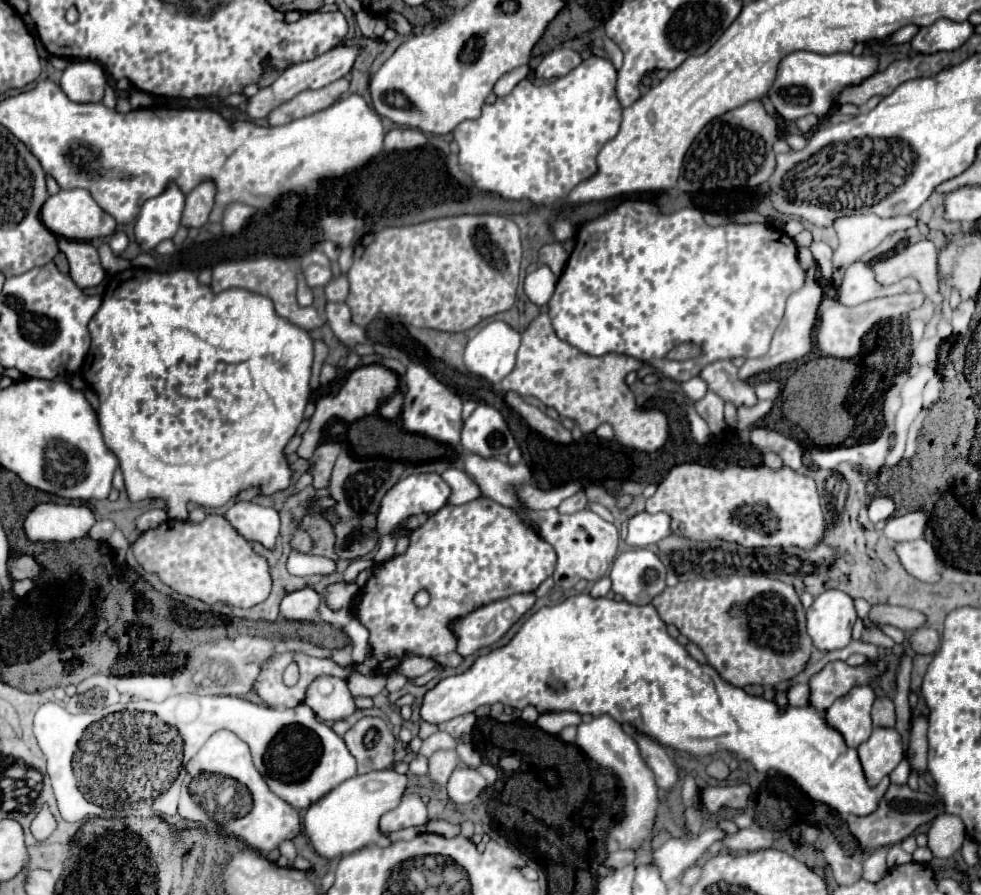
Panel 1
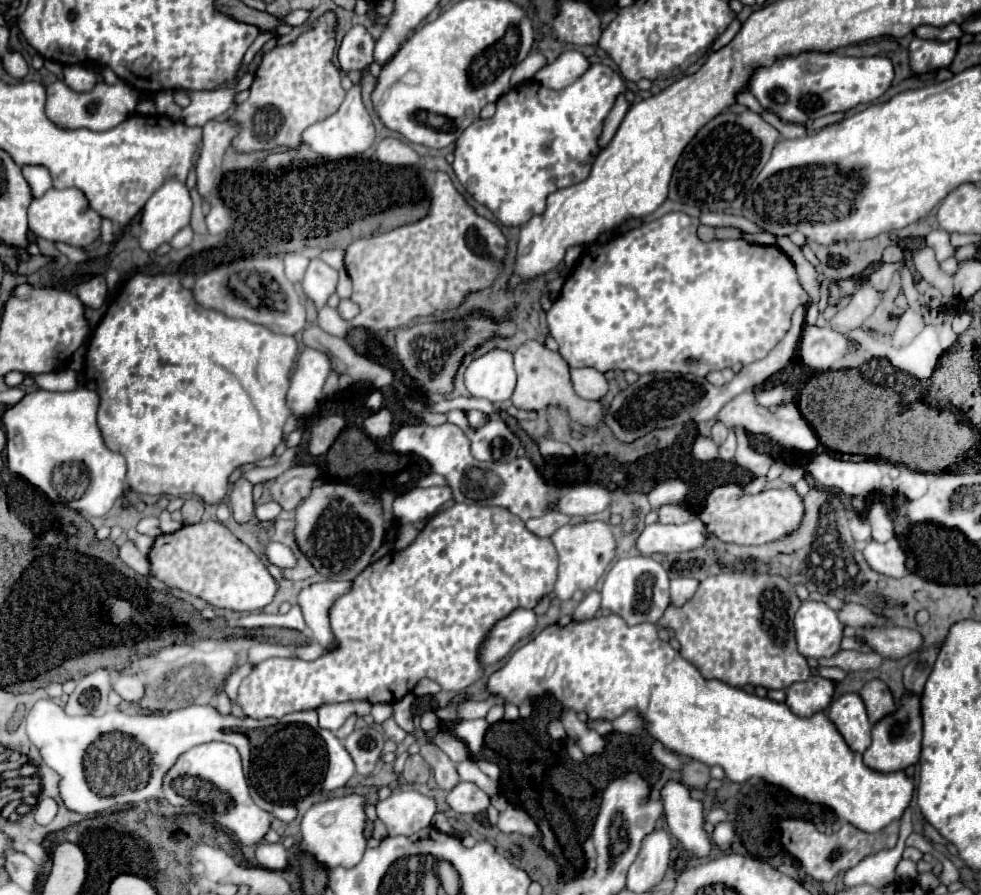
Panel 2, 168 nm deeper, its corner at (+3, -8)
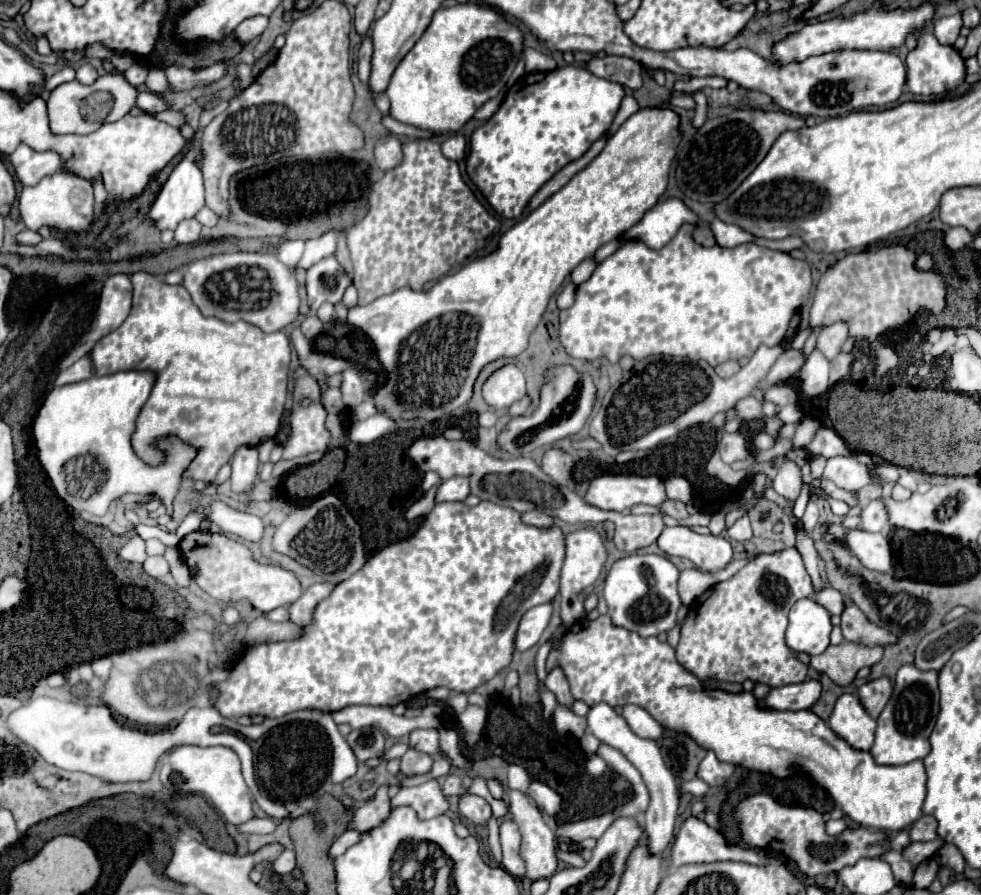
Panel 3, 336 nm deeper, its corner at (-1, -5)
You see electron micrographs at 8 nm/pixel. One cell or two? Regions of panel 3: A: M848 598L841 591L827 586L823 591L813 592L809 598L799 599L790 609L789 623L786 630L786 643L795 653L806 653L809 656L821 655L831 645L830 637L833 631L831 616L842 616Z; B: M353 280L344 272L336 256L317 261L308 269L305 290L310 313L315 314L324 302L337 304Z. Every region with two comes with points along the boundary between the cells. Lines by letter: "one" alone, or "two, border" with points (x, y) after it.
A: two, border (810, 597), (819, 602), (829, 612), (830, 616)
B: one

